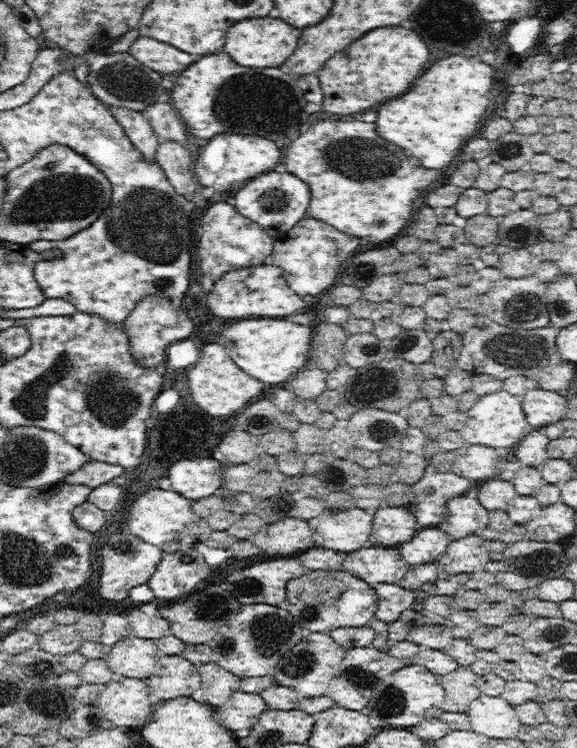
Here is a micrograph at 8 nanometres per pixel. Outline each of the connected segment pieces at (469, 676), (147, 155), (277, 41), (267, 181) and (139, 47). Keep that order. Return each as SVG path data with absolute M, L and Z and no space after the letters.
M456 668L440 678L440 684L444 686L445 703L442 708L446 712L467 713L470 704L479 697L479 688L475 685L477 675L466 668Z
M110 106L109 110L119 124L122 125L126 137L139 150L143 159L148 164L152 164L155 161L159 138L153 132L148 117L144 113L136 110L128 110L127 108Z
M246 18L236 22L226 34L226 52L240 64L240 66L256 66L256 68L281 67L294 52L300 28L286 24L280 18Z
M282 170L282 174L278 174L278 172L259 174L242 186L244 188L236 194L236 204L234 204L236 210L242 216L248 216L251 221L257 222L262 228L267 228L268 235L273 238L276 232L290 230L298 220L302 220L306 216L310 190L301 178L286 170Z
M139 36L129 48L129 53L143 65L160 74L180 72L194 62L194 58L176 46L158 42L154 38Z

